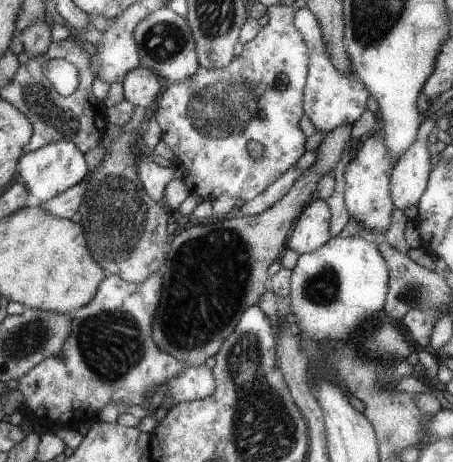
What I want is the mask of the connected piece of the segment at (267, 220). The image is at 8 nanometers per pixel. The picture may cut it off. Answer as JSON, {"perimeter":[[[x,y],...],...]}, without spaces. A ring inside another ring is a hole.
{"perimeter":[[[351,125],[342,127],[326,134],[322,143],[317,148],[316,163],[302,173],[302,177],[294,183],[294,186],[280,201],[274,203],[270,209],[254,216],[240,216],[235,219],[205,220],[186,231],[182,231],[176,237],[172,237],[167,246],[165,266],[162,268],[164,278],[164,294],[162,295],[161,306],[158,307],[157,318],[153,323],[153,339],[163,352],[168,352],[175,359],[186,365],[203,365],[210,357],[215,357],[226,339],[237,328],[241,322],[242,315],[249,310],[252,305],[257,305],[260,297],[267,289],[266,281],[268,277],[268,267],[279,261],[280,251],[284,249],[286,243],[286,229],[290,233],[292,223],[296,217],[300,217],[302,211],[312,202],[312,195],[318,189],[318,181],[332,173],[334,165],[342,159],[342,153],[346,147],[352,144],[350,137]]]}

